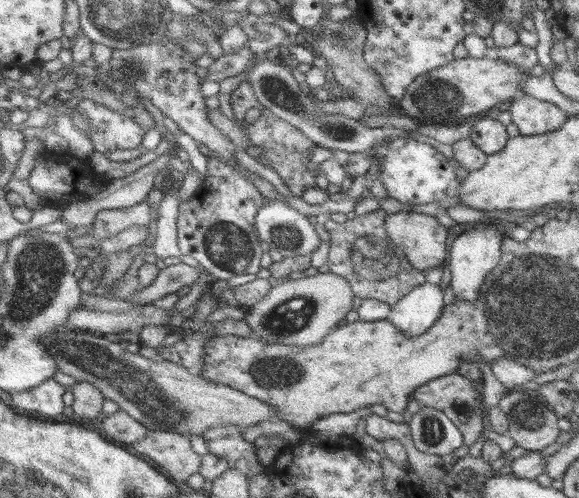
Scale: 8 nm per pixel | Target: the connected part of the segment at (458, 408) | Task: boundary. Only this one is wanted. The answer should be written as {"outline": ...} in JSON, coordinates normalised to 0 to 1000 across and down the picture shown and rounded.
{"outline":[[[772,751],[763,753],[760,759],[741,763],[727,777],[717,779],[710,795],[731,815],[743,819],[755,819],[762,823],[786,853],[788,859],[798,869],[801,896],[819,892],[826,884],[826,876],[836,863],[832,851],[832,805],[829,805],[827,787],[824,779],[834,767],[817,767],[810,759],[796,751]]]}

